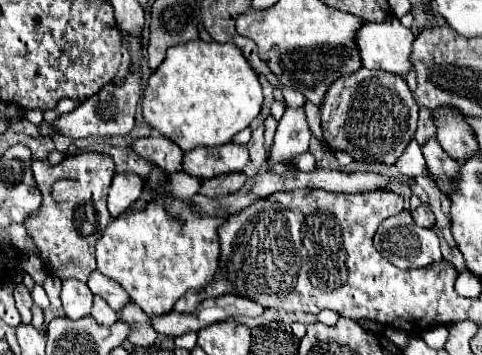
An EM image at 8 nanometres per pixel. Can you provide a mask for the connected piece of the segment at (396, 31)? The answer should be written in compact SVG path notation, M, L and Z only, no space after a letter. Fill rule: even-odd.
M388 17L382 23L366 23L358 31L362 65L366 69L408 75L414 71L414 63L410 59L414 39L414 31L404 27L396 17Z

